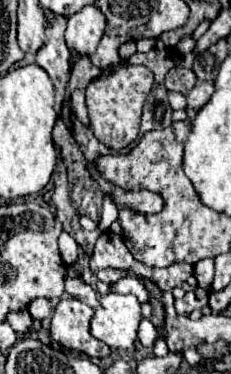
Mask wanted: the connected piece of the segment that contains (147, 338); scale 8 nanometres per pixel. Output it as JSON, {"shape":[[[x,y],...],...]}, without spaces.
{"shape":[[[143,318],[141,324],[139,324],[139,342],[141,342],[143,346],[147,346],[147,348],[153,348],[155,340],[157,340],[157,330],[155,330],[155,326],[153,326],[147,318]]]}

